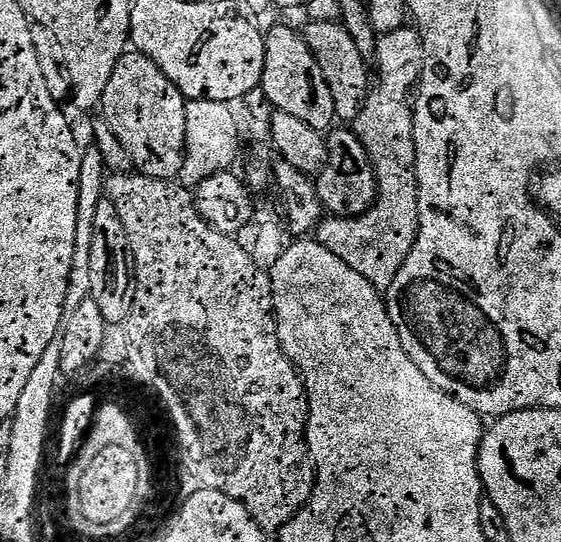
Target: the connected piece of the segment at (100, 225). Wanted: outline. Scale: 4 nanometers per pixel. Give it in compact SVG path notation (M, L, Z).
M102 199L96 208L94 234L91 240L91 297L99 305L105 324L125 324L133 306L133 286L135 269L131 264L129 240L123 227L123 219L119 219L119 211L115 211L115 203Z

